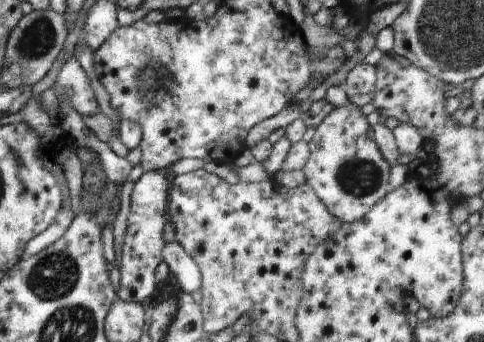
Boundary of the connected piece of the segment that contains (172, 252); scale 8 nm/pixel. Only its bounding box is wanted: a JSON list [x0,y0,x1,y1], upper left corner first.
[162,242,202,294]

